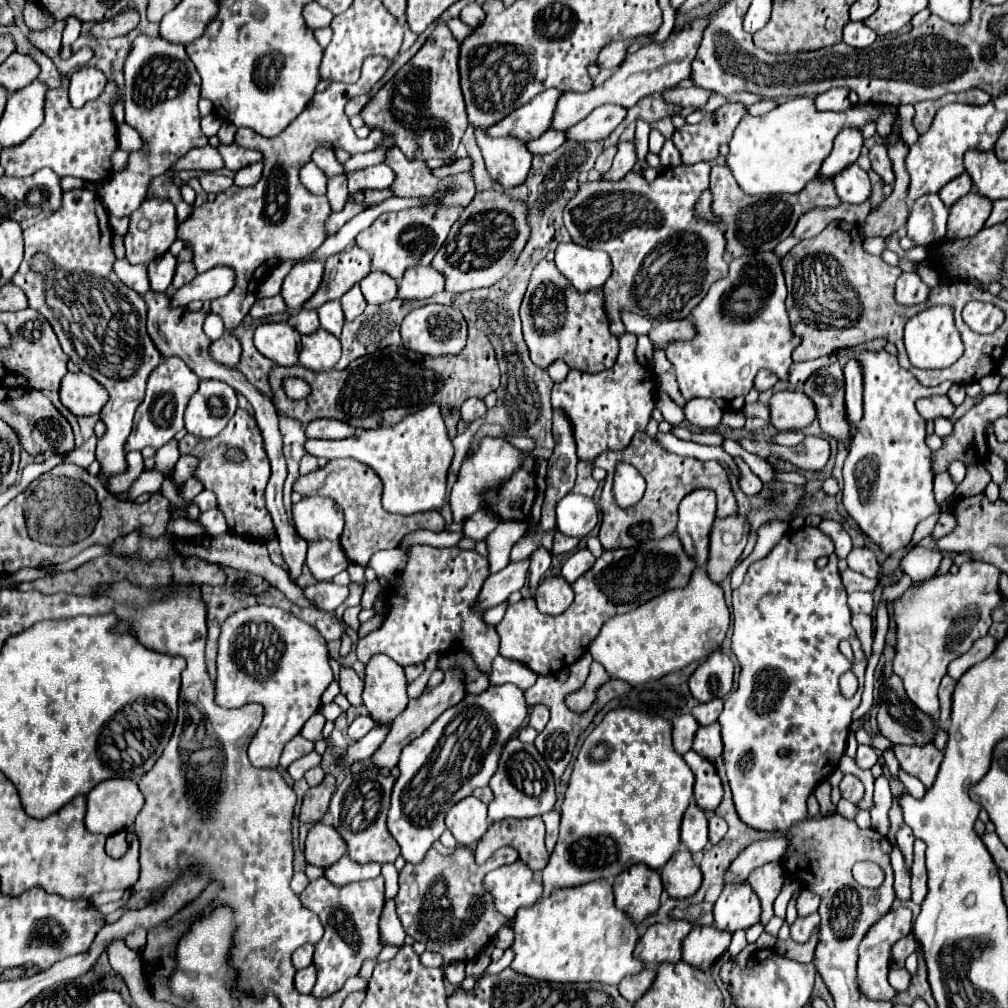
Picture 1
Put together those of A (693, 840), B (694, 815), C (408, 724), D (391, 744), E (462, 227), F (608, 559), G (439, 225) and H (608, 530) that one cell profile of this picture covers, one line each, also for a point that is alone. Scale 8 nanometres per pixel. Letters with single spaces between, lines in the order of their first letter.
A B
C D
E
F
G
H

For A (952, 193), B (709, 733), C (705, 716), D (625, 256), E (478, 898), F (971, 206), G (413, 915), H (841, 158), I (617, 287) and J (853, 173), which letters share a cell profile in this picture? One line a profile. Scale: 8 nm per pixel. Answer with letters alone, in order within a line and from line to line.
A
B
C
D I
E G
F
H
J

